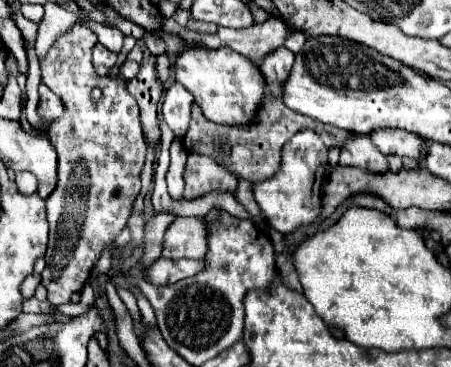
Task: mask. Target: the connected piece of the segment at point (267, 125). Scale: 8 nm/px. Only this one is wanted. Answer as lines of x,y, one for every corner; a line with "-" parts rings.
266,96
264,104
258,112
258,120
254,126
250,126
248,130
238,130
238,128
228,128
228,126
220,126
210,122
200,106
192,106
192,120
190,120
190,128
186,132
186,136
182,138
184,148
192,154
204,154
210,156
212,160
220,162
222,166
228,166
228,170
232,170
236,176
250,180
250,182
262,182
266,178
272,178
278,170
280,170
280,154
282,148
286,146
286,142
300,130
314,130
326,148
342,148
346,144
346,140
350,138
350,134
346,130
336,130
336,126
324,126
322,122
316,122
312,118
304,118
300,114
296,114
294,110
288,110
288,106
284,106
282,102
276,102
276,98

